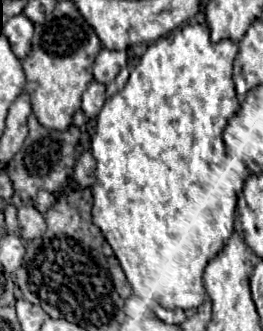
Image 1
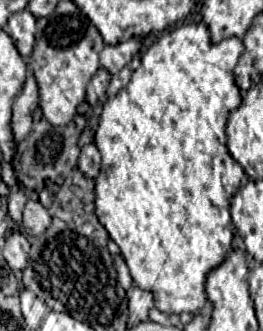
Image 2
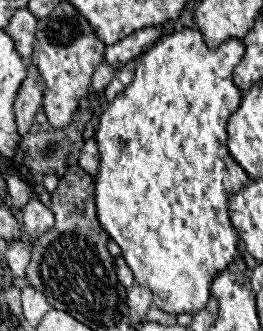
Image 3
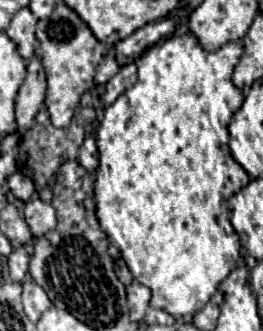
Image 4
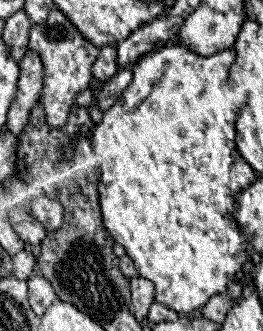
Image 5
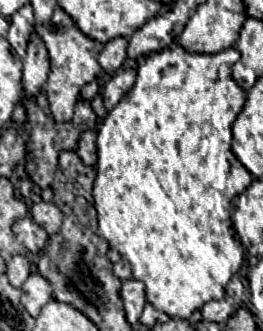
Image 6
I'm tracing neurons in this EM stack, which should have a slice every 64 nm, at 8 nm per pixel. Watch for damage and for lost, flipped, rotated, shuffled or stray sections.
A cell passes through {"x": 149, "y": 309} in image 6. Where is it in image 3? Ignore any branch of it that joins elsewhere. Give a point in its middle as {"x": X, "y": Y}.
{"x": 163, "y": 318}

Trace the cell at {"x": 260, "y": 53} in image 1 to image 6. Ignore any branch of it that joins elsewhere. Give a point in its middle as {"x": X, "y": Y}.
{"x": 262, "y": 45}

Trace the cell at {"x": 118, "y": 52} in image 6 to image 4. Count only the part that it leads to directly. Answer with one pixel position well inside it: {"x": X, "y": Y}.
{"x": 106, "y": 71}

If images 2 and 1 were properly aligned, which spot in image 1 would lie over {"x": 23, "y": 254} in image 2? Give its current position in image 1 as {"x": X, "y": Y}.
{"x": 20, "y": 259}

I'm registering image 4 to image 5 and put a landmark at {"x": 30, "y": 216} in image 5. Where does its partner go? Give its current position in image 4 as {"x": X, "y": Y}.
{"x": 25, "y": 220}

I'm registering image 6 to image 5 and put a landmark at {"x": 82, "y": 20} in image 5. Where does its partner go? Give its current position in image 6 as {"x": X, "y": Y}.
{"x": 87, "y": 17}

